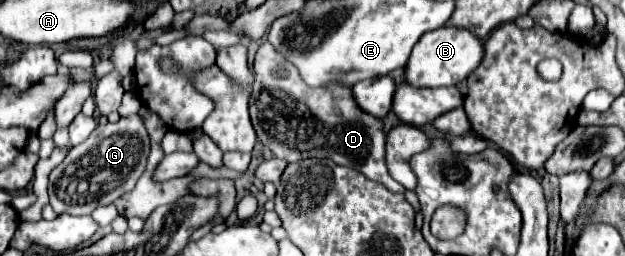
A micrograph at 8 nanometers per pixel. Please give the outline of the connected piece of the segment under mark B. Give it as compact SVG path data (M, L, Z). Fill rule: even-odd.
M454 25L440 27L440 29L424 33L420 43L416 43L416 47L412 49L412 59L408 61L408 67L406 67L406 81L416 83L416 87L450 87L450 85L458 85L472 71L478 69L482 57L484 57L484 43L472 31L462 29L462 27L454 27Z

